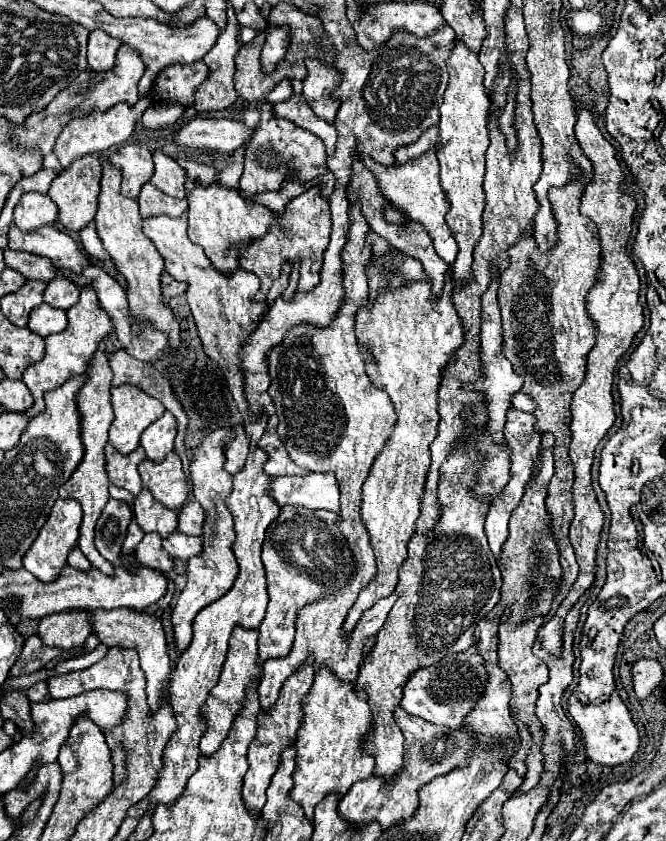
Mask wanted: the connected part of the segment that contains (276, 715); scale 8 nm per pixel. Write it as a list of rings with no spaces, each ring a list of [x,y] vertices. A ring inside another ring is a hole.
[[[308,663],[308,667],[300,667],[300,671],[296,671],[296,675],[288,677],[282,691],[280,691],[280,699],[276,701],[276,707],[272,707],[272,711],[258,713],[258,731],[254,741],[250,743],[248,749],[248,773],[244,775],[244,789],[242,789],[242,799],[250,811],[252,817],[258,817],[264,803],[266,803],[266,789],[270,785],[272,775],[278,769],[280,763],[280,755],[284,749],[292,747],[298,735],[298,727],[302,725],[302,699],[308,695],[310,687],[312,687],[312,679],[314,679],[314,671],[312,671],[312,663]]]

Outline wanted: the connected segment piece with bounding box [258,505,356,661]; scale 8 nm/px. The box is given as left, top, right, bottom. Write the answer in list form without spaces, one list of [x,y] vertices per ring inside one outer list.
[[[286,505],[282,507],[278,519],[274,519],[266,529],[266,539],[262,545],[262,563],[266,569],[270,603],[266,617],[258,629],[260,661],[286,657],[294,643],[296,617],[300,609],[320,601],[322,597],[330,597],[354,577],[356,561],[338,523],[338,513],[322,509],[316,511],[302,505]]]

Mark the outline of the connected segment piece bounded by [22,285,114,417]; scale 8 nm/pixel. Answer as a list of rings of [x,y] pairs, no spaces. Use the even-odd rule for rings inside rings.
[[[84,287],[80,293],[80,299],[76,305],[72,305],[68,309],[68,327],[60,333],[48,335],[46,337],[46,353],[42,361],[36,361],[32,365],[28,365],[24,369],[22,381],[28,385],[28,389],[34,395],[34,407],[28,409],[28,417],[38,415],[44,409],[44,399],[42,395],[54,387],[58,387],[60,383],[64,383],[66,379],[70,379],[76,373],[84,373],[88,369],[90,359],[94,357],[98,345],[102,341],[106,341],[114,331],[112,319],[106,315],[106,311],[100,307],[100,301],[96,299],[96,291],[92,291],[92,287]]]

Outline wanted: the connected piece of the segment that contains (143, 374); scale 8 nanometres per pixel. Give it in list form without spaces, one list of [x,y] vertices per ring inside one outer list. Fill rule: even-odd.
[[[118,349],[108,359],[110,359],[112,373],[114,373],[114,379],[112,379],[114,387],[116,385],[124,385],[124,383],[136,385],[136,387],[144,389],[148,395],[152,395],[158,401],[162,401],[164,407],[176,417],[176,421],[178,421],[178,435],[176,435],[176,441],[174,441],[174,451],[180,455],[184,473],[186,473],[188,483],[190,483],[190,463],[192,461],[188,459],[188,451],[186,451],[186,445],[184,445],[186,443],[188,417],[182,411],[182,405],[176,401],[168,379],[152,363],[144,363],[144,361],[134,359],[126,349]]]

